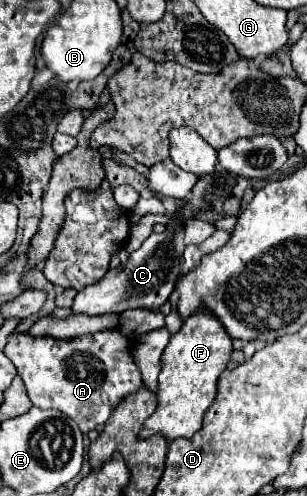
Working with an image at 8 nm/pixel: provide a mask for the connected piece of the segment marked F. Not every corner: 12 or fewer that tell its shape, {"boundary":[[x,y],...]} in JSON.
{"boundary":[[193,313],[161,353],[157,409],[139,439],[193,437],[231,337]]}

